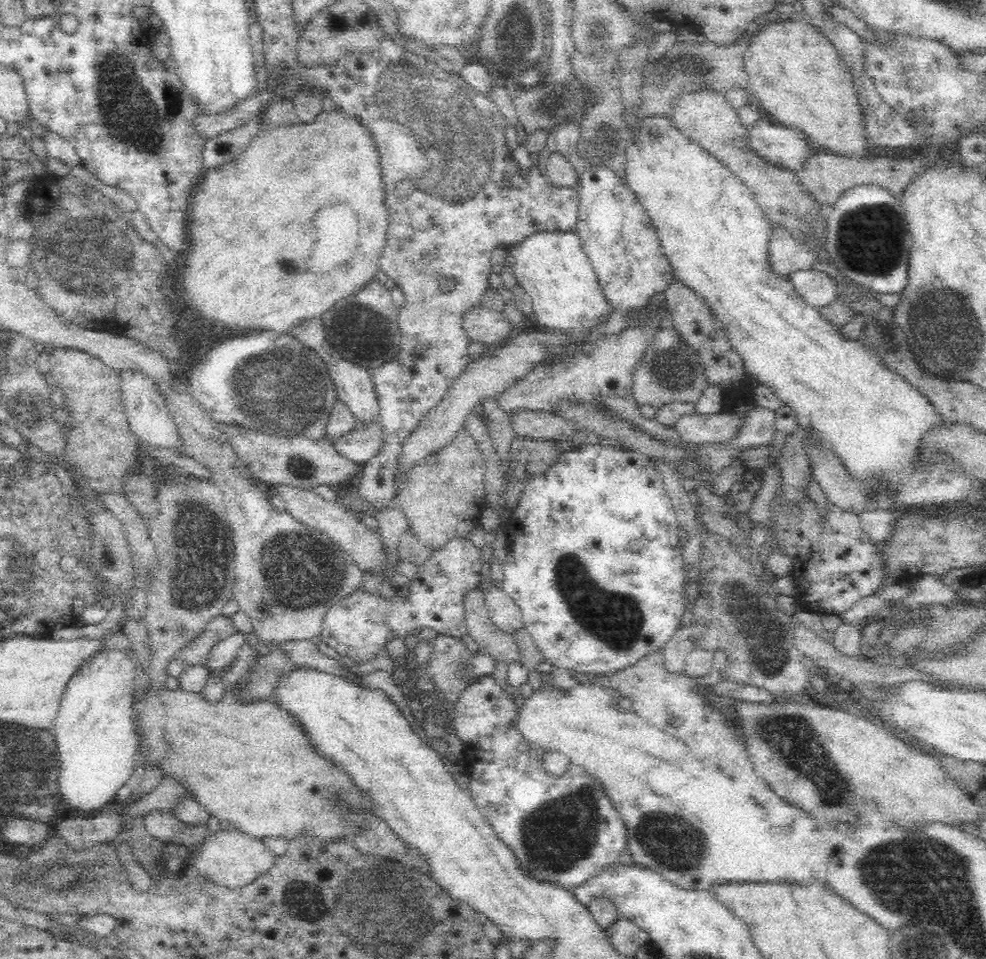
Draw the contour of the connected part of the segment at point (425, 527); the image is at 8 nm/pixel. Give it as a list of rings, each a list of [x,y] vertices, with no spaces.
[[[463,427],[442,454],[422,460],[402,488],[401,508],[417,541],[432,554],[444,551],[454,538],[468,539],[484,507],[485,461],[477,441]]]

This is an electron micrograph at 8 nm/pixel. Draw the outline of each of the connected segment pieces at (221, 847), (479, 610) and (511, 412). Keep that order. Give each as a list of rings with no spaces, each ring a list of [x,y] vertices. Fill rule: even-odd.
[[[220,827],[216,833],[204,840],[202,848],[194,854],[192,864],[196,865],[201,874],[208,876],[217,884],[238,888],[270,872],[276,858],[277,855],[260,840],[252,839],[233,827],[228,830],[222,830]]]
[[[468,587],[463,590],[461,599],[467,625],[467,634],[472,636],[479,644],[479,650],[488,655],[493,655],[497,660],[502,659],[502,662],[507,665],[522,660],[522,652],[520,652],[514,636],[492,622],[487,610],[484,608],[483,598],[479,591],[474,587]]]
[[[664,290],[654,291],[642,306],[620,309],[621,316],[629,319],[618,332],[604,333],[604,336],[582,344],[564,344],[560,352],[550,352],[550,356],[535,364],[528,374],[514,379],[500,394],[492,397],[498,404],[498,410],[509,416],[510,420],[520,413],[558,414],[563,409],[577,407],[598,411],[603,416],[613,418],[613,422],[626,422],[629,430],[647,436],[652,442],[677,446],[683,450],[683,459],[674,462],[679,477],[714,481],[715,477],[708,473],[701,474],[693,459],[692,447],[682,439],[678,430],[674,426],[667,427],[656,418],[646,418],[640,412],[640,404],[633,395],[634,370],[639,366],[643,353],[655,342],[655,337],[666,325],[664,312],[667,312],[667,304],[664,294]]]

